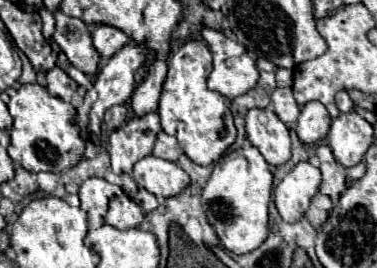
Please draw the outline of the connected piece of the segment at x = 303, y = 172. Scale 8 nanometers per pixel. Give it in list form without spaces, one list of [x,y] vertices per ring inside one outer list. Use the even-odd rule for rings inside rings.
[[[298,162],[274,188],[274,204],[286,222],[298,222],[320,186],[320,170],[310,162]]]

